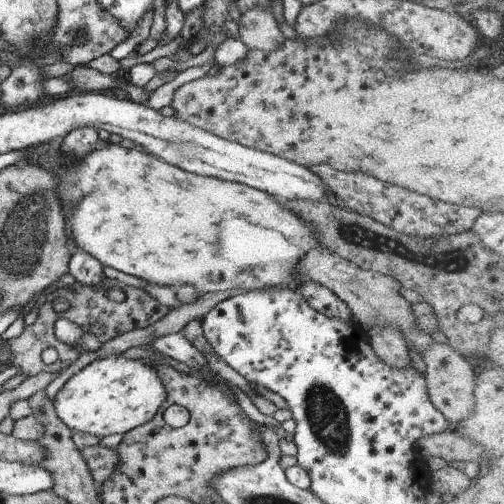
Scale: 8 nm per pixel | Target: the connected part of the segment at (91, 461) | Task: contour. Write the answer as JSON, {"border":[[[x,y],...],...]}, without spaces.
{"border":[[[94,445],[80,450],[88,470],[95,484],[100,488],[105,480],[108,480],[114,470],[120,466],[120,456],[116,448]]]}

